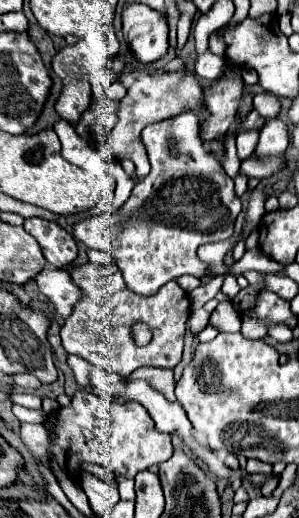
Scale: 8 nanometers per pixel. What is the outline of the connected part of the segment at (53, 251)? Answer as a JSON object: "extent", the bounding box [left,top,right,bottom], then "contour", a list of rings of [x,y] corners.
{"extent":[24,217,78,269],"contour":[[[30,217],[24,221],[24,229],[40,243],[46,261],[54,267],[64,269],[78,257],[78,245],[74,237],[60,225],[40,217]]]}

